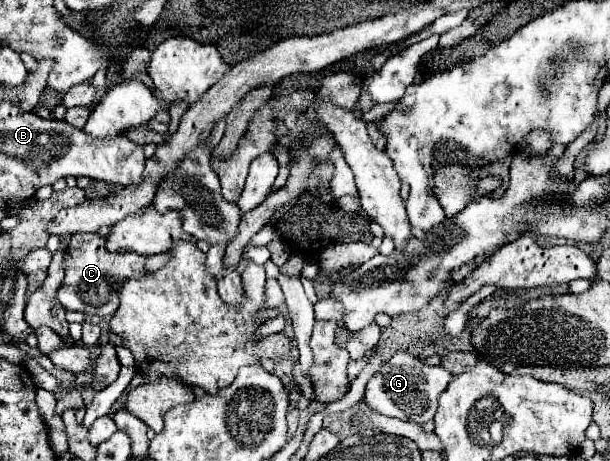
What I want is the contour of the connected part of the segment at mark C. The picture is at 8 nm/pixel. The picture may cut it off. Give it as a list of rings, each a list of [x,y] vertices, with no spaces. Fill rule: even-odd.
[[[76,232],[70,238],[70,248],[64,264],[66,276],[56,292],[56,300],[68,310],[84,312],[90,316],[112,316],[120,302],[118,288],[122,286],[122,282],[148,274],[146,256],[138,256],[136,252],[112,254],[106,250],[106,236],[100,236],[96,232]]]

